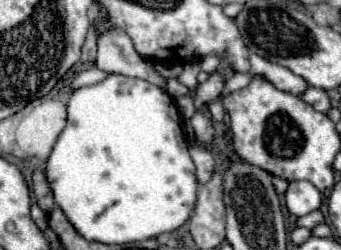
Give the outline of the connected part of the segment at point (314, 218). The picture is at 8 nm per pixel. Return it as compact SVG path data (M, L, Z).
M313 211L313 213L307 213L307 215L299 217L299 219L297 219L297 225L299 225L299 227L307 227L307 229L311 229L311 227L315 227L315 225L321 223L321 221L323 221L321 211Z

